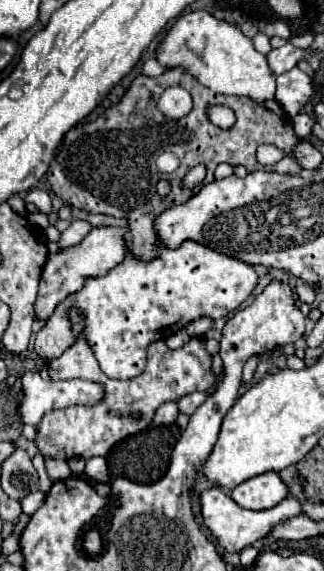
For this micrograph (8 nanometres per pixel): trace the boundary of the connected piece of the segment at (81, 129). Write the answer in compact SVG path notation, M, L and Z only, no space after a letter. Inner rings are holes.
M176 67L160 77L146 77L146 75L136 77L118 105L110 107L94 123L88 125L80 123L72 127L66 133L54 161L50 163L46 179L52 191L62 201L66 201L76 209L88 213L124 217L130 225L130 233L132 233L130 251L134 253L134 257L138 257L138 261L154 261L158 259L158 249L156 249L152 223L162 211L166 211L172 205L186 203L194 195L190 193L190 189L182 187L182 181L186 173L198 163L204 163L208 169L202 185L214 179L214 169L218 167L218 163L228 163L232 167L244 165L248 171L264 171L264 169L276 173L300 171L298 163L292 157L284 157L276 165L266 165L266 167L260 165L256 161L256 147L262 143L272 143L282 151L290 151L298 143L298 137L292 129L292 119L286 117L284 109L276 101L254 103L248 97L218 95L206 89L186 69ZM170 85L180 85L186 91L190 91L190 95L194 97L194 109L186 117L176 121L168 121L158 111L158 99L164 93L164 89L168 89ZM208 103L224 103L232 107L236 113L236 125L228 131L222 131L214 127L210 121L206 121L204 107ZM164 151L172 151L180 159L178 171L174 171L168 177L156 167L156 157ZM158 179L168 179L172 183L172 191L164 199L158 197L156 193Z

